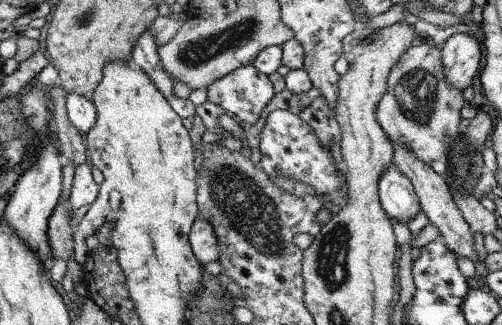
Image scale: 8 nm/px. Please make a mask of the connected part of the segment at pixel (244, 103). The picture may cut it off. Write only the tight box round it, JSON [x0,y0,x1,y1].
[208,64,276,123]

